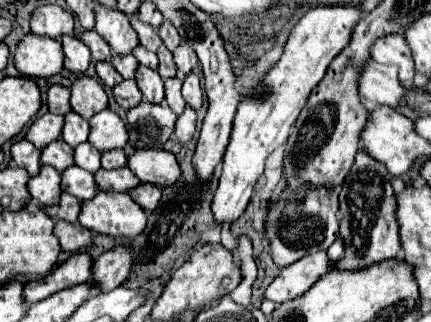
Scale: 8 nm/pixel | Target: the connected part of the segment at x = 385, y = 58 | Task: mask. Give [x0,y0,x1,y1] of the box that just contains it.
[371,34,415,84]

